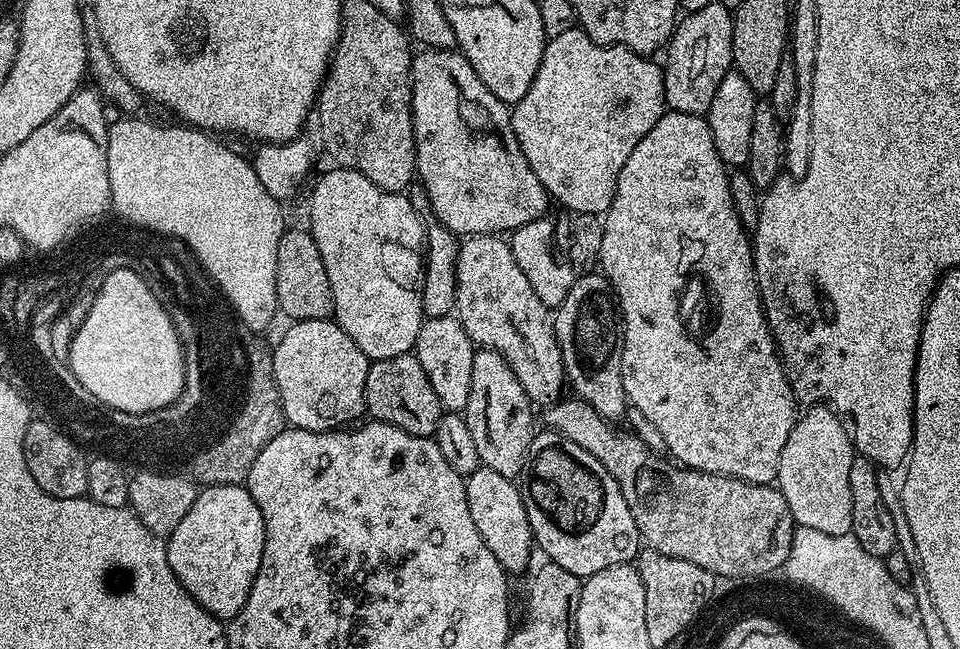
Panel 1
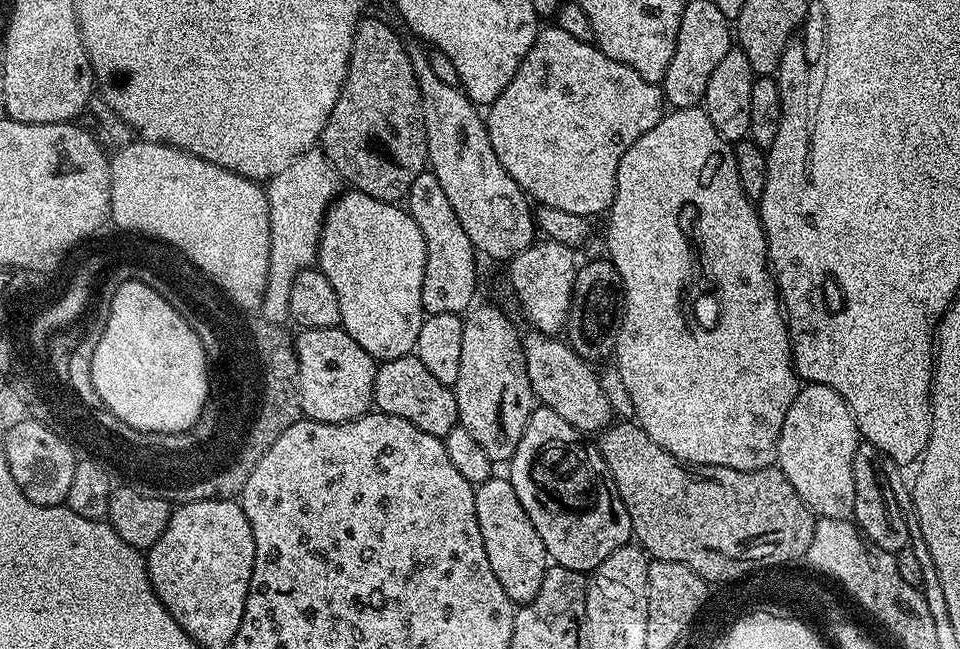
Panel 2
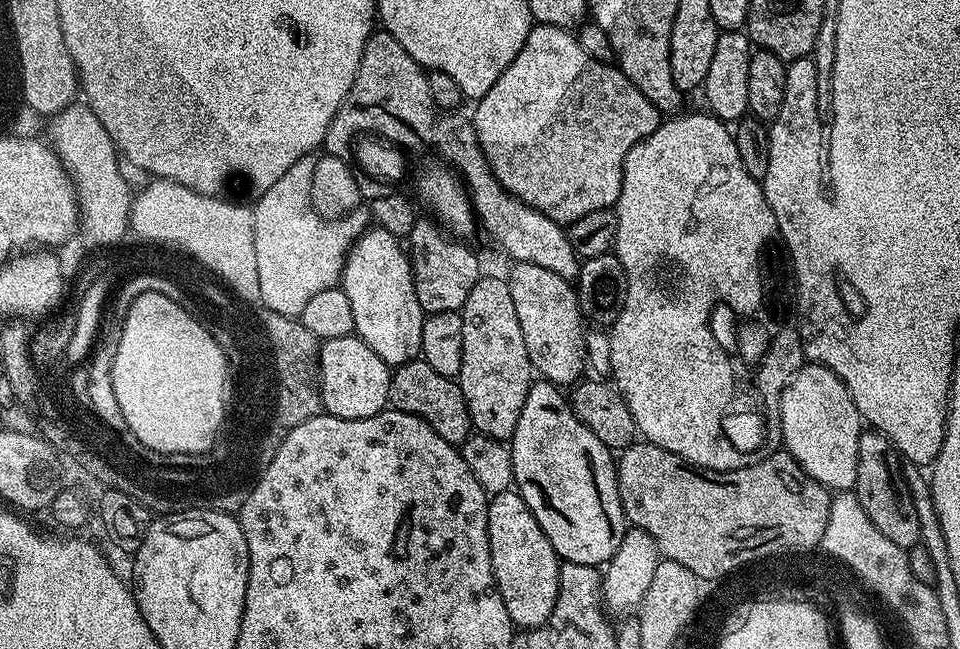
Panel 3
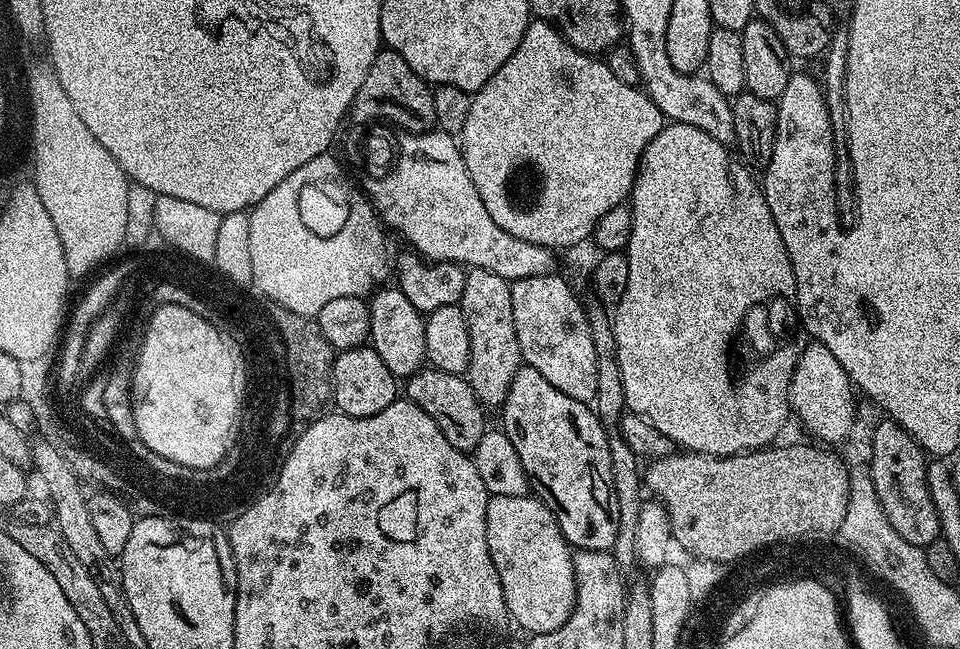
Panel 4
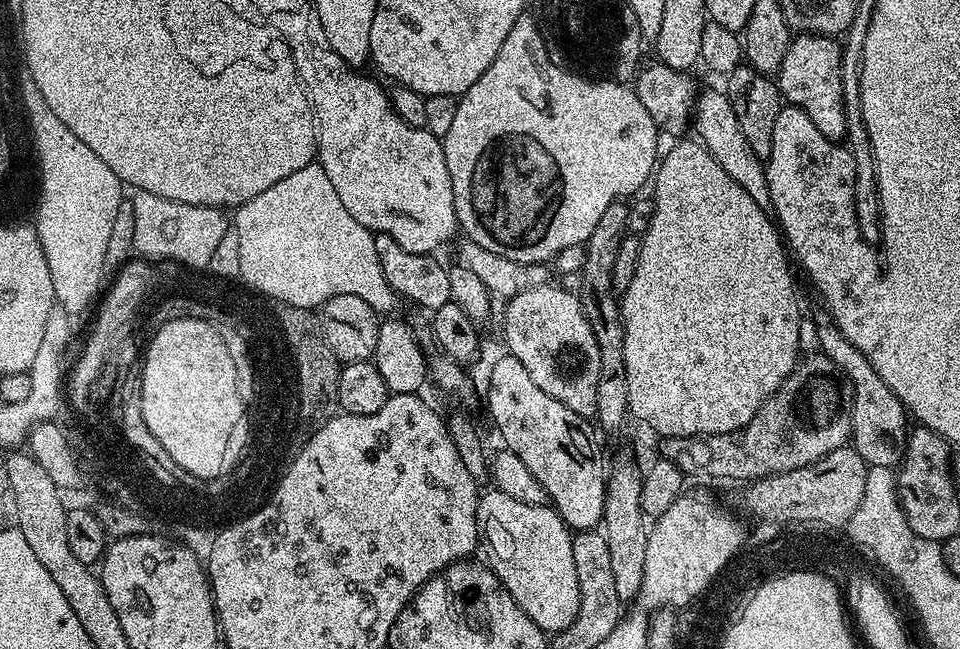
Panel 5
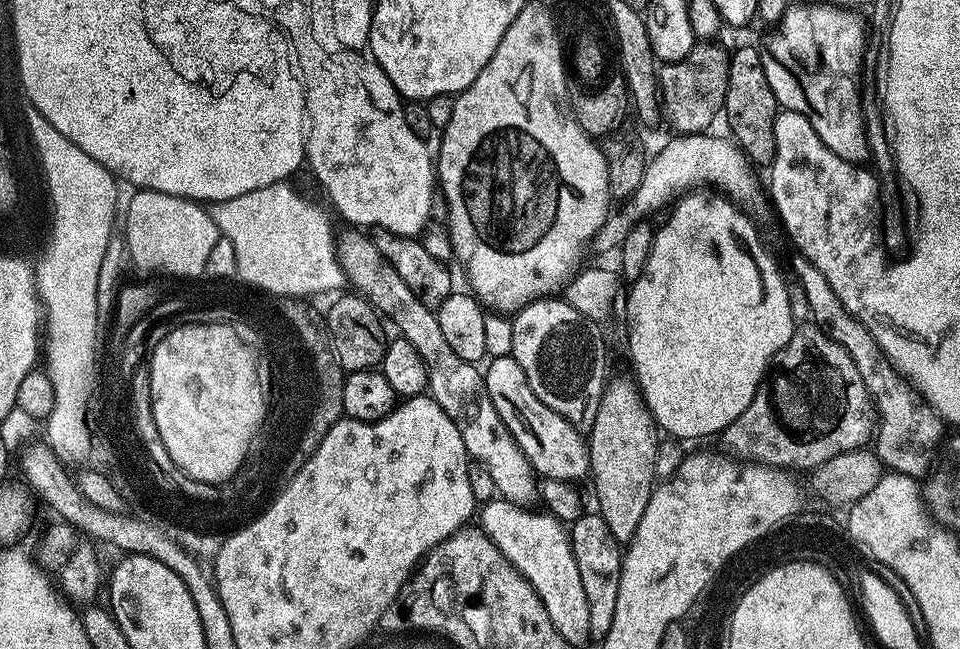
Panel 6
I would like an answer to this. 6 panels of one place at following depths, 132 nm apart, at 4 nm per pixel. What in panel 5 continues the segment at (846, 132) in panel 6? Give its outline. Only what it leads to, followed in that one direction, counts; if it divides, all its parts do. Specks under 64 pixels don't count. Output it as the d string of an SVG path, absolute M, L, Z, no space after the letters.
M797 35L786 50L786 58L782 58L778 87L781 97L789 105L801 108L810 122L814 122L814 126L826 134L826 138L840 142L845 139L843 136L848 128L848 116L840 101L844 96L844 88L846 92L846 80L844 84L844 72L840 69L840 48L836 43L830 36Z

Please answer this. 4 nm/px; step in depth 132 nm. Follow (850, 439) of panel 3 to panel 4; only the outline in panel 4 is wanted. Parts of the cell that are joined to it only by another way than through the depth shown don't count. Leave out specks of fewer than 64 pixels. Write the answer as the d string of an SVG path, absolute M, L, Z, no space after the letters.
M809 341L799 356L799 362L796 363L795 372L792 375L791 390L789 392L789 403L793 413L798 414L801 422L807 430L814 436L819 443L836 446L832 444L842 443L850 434L854 426L854 400L852 398L854 386L842 368L841 363L834 358L826 346L816 341Z

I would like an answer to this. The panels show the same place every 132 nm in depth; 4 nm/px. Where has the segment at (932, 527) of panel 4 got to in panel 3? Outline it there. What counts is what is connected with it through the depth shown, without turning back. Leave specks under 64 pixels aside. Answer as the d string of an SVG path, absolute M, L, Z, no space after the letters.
M864 430L860 434L857 454L857 480L854 495L862 502L862 510L870 514L870 522L894 542L894 546L910 549L921 543L918 510L914 506L914 498L909 481L904 481L904 472L900 469L902 457L895 446L887 440L883 432Z

